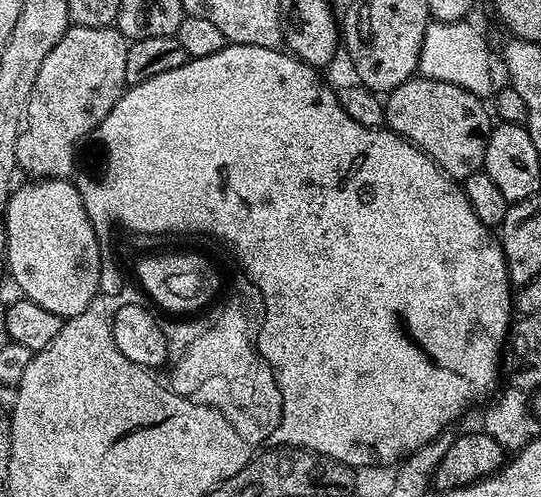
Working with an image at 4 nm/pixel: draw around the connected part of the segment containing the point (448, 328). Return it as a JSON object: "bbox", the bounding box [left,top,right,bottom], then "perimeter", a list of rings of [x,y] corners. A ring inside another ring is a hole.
{"bbox":[75,44,514,467],"perimeter":[[[226,44],[223,51],[215,51],[215,55],[206,57],[194,57],[187,59],[183,67],[175,67],[175,71],[167,71],[163,75],[155,75],[155,79],[147,79],[147,83],[139,83],[126,88],[125,92],[107,111],[107,119],[99,123],[97,130],[91,134],[93,145],[93,158],[89,161],[89,166],[78,172],[75,177],[75,184],[79,195],[83,199],[83,207],[87,215],[111,215],[113,205],[125,205],[131,207],[133,201],[137,205],[147,205],[149,199],[157,199],[162,191],[167,191],[167,211],[165,211],[165,233],[176,235],[176,233],[197,233],[193,235],[205,235],[201,233],[210,233],[210,238],[224,243],[231,247],[231,253],[239,262],[240,267],[249,268],[249,273],[257,277],[258,283],[265,289],[264,301],[267,307],[271,309],[271,317],[265,321],[265,329],[261,332],[263,337],[263,352],[266,358],[274,362],[278,368],[277,383],[279,392],[283,394],[283,423],[285,427],[281,429],[281,447],[292,447],[295,449],[310,449],[316,453],[327,455],[336,461],[342,461],[345,465],[358,467],[360,465],[390,465],[400,463],[411,453],[416,453],[419,447],[431,443],[447,428],[450,428],[472,405],[480,406],[482,403],[490,400],[491,394],[498,388],[497,376],[500,378],[503,373],[503,350],[507,345],[507,338],[511,328],[511,318],[514,316],[513,295],[509,292],[509,272],[505,262],[505,253],[501,249],[501,242],[496,236],[491,234],[490,226],[484,225],[471,211],[471,203],[467,203],[467,195],[464,188],[454,178],[449,177],[432,161],[421,149],[417,149],[410,141],[405,141],[398,133],[394,133],[388,127],[380,129],[368,129],[363,127],[363,123],[355,123],[347,111],[339,103],[336,92],[321,82],[321,77],[316,68],[305,64],[304,61],[298,61],[296,57],[281,49],[268,49],[267,47],[251,47],[250,45],[231,45]]]}

